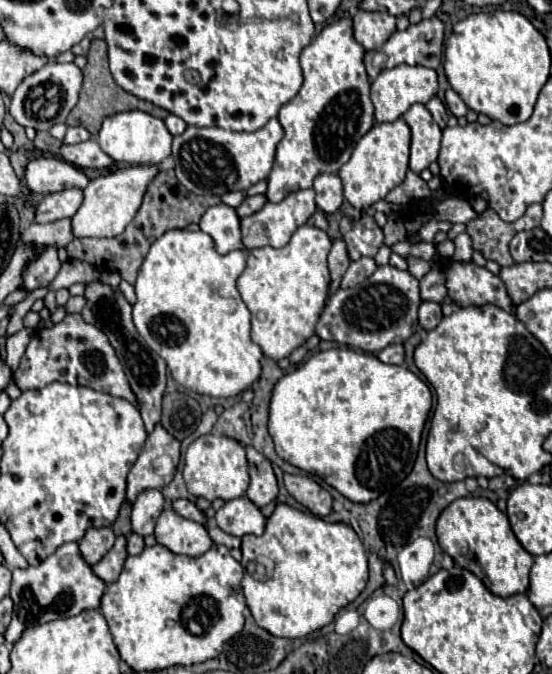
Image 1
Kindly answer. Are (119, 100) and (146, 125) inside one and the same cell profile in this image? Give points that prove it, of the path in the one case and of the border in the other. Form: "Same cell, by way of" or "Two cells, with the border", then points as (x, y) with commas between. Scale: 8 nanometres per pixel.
Two cells, with the border (96, 138), (102, 122), (108, 116), (113, 116), (120, 112), (141, 110), (164, 121)

